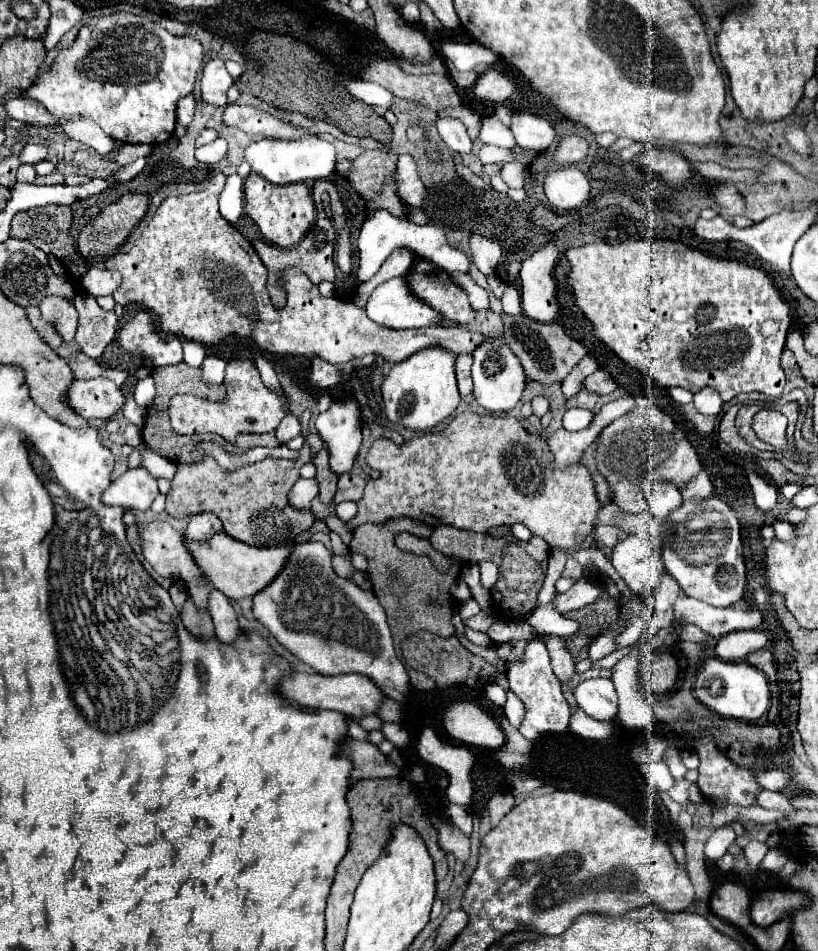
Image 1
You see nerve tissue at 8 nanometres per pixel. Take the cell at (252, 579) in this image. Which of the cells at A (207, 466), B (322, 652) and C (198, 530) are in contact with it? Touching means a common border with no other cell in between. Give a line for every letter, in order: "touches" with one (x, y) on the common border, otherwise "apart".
A: touches (253, 545)
B: touches (277, 575)
C: touches (206, 540)

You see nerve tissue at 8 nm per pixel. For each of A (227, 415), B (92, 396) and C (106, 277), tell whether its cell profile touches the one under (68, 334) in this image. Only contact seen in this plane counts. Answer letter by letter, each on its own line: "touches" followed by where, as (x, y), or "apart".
A: apart
B: apart
C: apart

